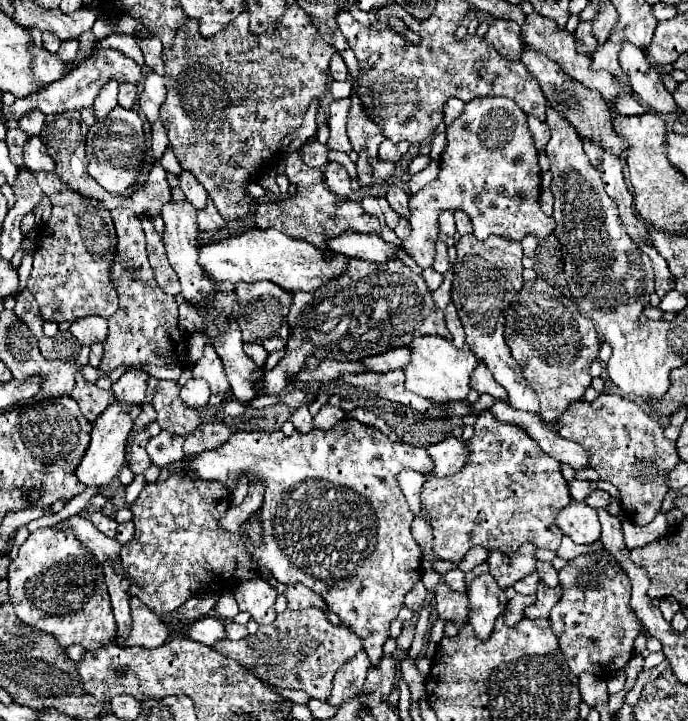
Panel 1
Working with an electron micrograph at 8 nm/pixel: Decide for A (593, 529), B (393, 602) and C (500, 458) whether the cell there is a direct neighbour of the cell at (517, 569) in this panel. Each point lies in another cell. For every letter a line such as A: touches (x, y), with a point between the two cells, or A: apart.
A: apart
B: apart
C: touches (515, 551)

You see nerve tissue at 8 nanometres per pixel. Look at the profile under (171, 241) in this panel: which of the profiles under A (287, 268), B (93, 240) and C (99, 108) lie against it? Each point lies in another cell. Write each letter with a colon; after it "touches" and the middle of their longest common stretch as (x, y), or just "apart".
A: touches (202, 268)
B: apart
C: apart

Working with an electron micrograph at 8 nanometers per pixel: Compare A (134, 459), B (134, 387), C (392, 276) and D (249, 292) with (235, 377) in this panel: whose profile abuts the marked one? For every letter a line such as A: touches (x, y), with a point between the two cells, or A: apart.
A: apart
B: apart
C: touches (262, 384)
D: touches (227, 331)

